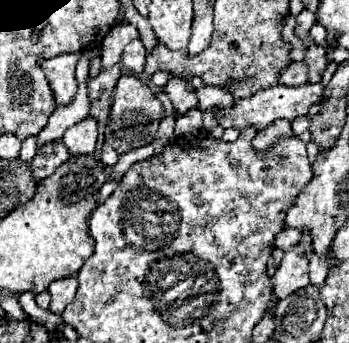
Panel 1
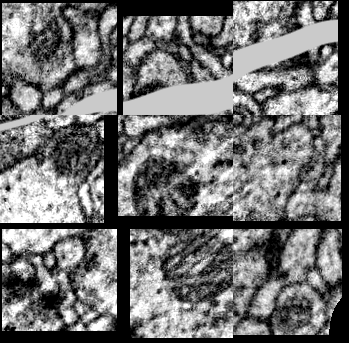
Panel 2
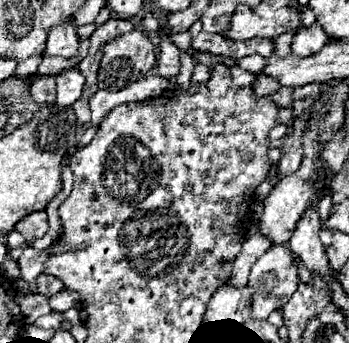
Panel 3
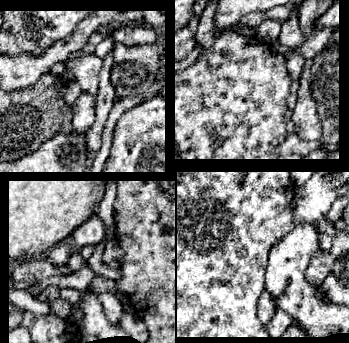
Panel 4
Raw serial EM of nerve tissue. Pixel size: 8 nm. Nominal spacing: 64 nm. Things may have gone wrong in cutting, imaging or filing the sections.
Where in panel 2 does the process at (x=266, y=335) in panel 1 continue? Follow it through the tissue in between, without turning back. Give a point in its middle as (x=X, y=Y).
(x=265, y=301)

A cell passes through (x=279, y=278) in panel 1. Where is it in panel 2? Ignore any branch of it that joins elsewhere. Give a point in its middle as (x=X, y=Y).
(x=301, y=252)

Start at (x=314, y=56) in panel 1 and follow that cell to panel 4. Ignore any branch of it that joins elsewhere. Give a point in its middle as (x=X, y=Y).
(x=310, y=10)

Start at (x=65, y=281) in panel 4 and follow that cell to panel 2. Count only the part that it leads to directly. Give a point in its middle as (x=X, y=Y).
(x=66, y=300)

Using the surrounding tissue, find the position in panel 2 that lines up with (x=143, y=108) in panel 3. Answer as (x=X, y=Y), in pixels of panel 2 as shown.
(x=176, y=131)

